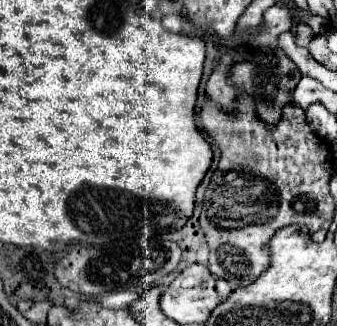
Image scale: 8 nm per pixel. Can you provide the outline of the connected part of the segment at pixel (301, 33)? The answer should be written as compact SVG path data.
M297 24L297 28L295 28L295 44L297 46L309 46L309 42L313 40L313 30L307 26L307 24Z

